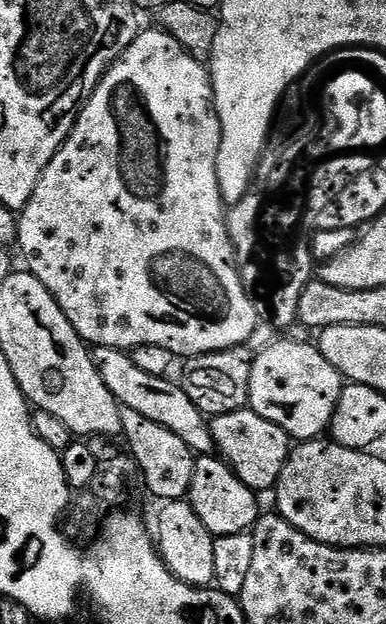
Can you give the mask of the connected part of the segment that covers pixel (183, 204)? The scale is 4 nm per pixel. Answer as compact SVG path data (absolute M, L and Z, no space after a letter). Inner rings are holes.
M153 29L154 31L139 30L138 35L132 41L132 45L128 45L128 49L124 49L124 53L117 61L108 68L102 75L101 81L96 85L96 89L92 93L92 97L82 106L82 110L78 112L78 122L74 124L74 129L62 144L62 148L56 153L56 157L52 157L52 161L44 169L44 173L40 177L40 181L34 186L32 197L28 201L28 205L23 207L17 216L18 221L18 238L16 247L22 250L22 255L26 258L25 266L31 275L34 275L44 285L44 289L48 289L48 293L52 293L52 297L60 305L60 309L64 309L64 317L68 317L68 321L76 329L76 333L85 339L87 344L94 347L116 347L119 349L133 349L142 345L156 345L163 349L170 350L176 357L193 357L195 355L207 355L213 351L223 351L224 349L232 349L233 347L241 347L249 344L253 331L259 325L260 318L257 309L254 308L254 302L245 292L244 285L238 275L238 268L234 258L234 242L230 240L229 229L227 227L227 204L222 202L222 194L220 193L220 185L216 177L216 157L220 149L220 141L222 140L222 126L220 125L220 117L214 108L214 86L210 84L209 70L200 61L196 61L182 48L180 41L176 41L164 30Z

